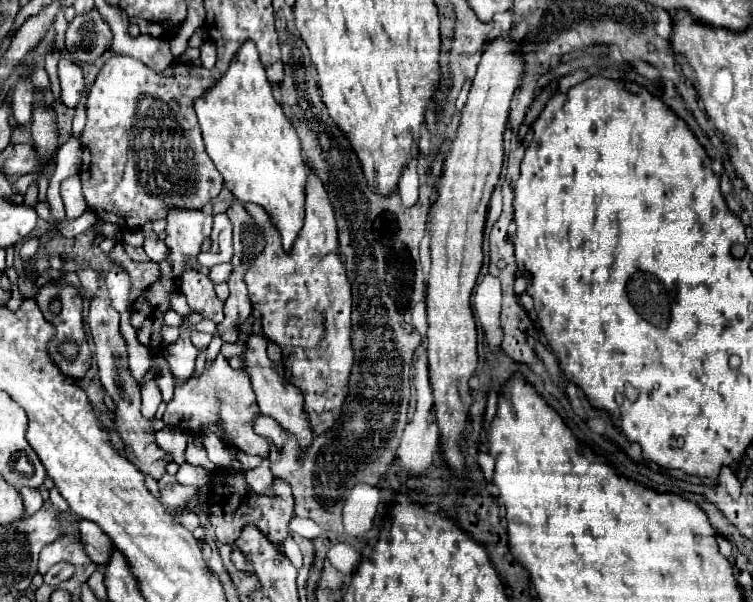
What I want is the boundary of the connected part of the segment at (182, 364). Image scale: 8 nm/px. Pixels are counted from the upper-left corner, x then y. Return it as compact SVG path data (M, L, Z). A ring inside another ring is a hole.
M188 313L182 317L182 325L180 325L180 337L176 343L168 345L166 351L164 351L164 357L168 359L170 363L170 369L174 373L176 379L184 381L188 379L192 373L194 373L194 361L196 361L196 355L198 355L198 349L190 343L190 329L202 321L202 317L198 313Z

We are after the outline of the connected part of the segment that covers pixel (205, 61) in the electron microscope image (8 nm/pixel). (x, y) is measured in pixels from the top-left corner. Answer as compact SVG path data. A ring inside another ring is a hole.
M206 41L202 47L200 47L200 61L202 61L202 67L206 69L212 69L216 65L216 45L212 41Z

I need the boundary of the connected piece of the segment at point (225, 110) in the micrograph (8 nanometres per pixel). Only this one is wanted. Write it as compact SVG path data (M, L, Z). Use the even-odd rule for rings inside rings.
M244 41L240 47L240 59L234 57L212 87L204 91L202 97L194 101L194 109L200 121L206 153L214 161L216 169L224 177L226 187L244 203L258 203L262 205L272 217L282 235L282 247L290 251L294 237L302 229L304 223L304 183L306 183L306 165L300 155L300 141L292 127L292 123L282 113L282 107L276 103L270 83L266 79L266 71L258 59L258 51L252 41Z

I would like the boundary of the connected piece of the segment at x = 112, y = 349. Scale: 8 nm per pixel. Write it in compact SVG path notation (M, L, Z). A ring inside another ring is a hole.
M100 277L100 289L90 301L88 325L90 325L90 333L92 333L92 339L94 339L94 357L96 357L96 365L98 365L100 383L102 383L106 395L112 397L114 407L116 407L114 427L120 433L120 437L126 445L126 459L130 463L134 463L142 473L148 473L158 481L166 473L164 467L166 467L168 461L172 461L172 455L168 455L166 451L162 451L156 445L150 421L144 419L142 413L140 413L140 407L142 407L140 387L138 387L138 383L132 377L130 367L128 367L128 345L126 345L126 341L120 333L120 315L118 315L118 311L114 311L110 307L110 297L108 297L108 291L106 291L104 277Z

